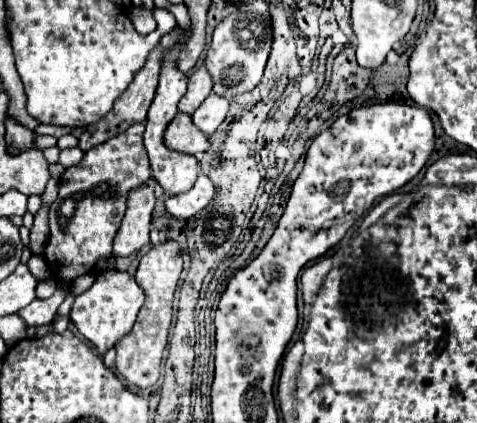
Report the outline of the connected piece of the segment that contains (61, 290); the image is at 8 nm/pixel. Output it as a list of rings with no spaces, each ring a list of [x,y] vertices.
[[[59,284],[57,290],[55,290],[55,294],[53,294],[51,298],[47,298],[47,300],[37,300],[37,298],[35,298],[31,304],[27,304],[25,308],[21,308],[17,314],[21,316],[21,320],[23,320],[27,326],[47,324],[47,322],[51,322],[51,320],[55,318],[57,308],[59,308],[59,304],[65,300],[67,292],[69,292],[69,288],[63,286],[63,284]]]

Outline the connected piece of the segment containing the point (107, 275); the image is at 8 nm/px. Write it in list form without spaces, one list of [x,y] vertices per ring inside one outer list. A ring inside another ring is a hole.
[[[119,270],[103,272],[97,276],[95,284],[87,292],[83,292],[75,298],[69,318],[75,322],[77,330],[97,348],[99,356],[103,356],[107,350],[115,348],[123,336],[127,336],[131,332],[135,316],[143,304],[143,298],[145,296],[143,296],[139,284],[127,272],[119,272]]]

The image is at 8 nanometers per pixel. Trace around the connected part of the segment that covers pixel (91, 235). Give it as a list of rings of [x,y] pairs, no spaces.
[[[133,124],[123,134],[93,146],[77,166],[63,172],[59,196],[49,208],[51,234],[45,248],[45,262],[57,280],[65,282],[91,274],[97,260],[111,256],[111,244],[125,216],[129,192],[151,178],[143,130],[145,124]]]

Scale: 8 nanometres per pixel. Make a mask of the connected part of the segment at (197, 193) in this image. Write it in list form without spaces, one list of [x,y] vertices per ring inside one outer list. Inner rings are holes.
[[[199,174],[195,186],[185,192],[185,194],[177,194],[165,200],[165,208],[173,218],[185,220],[195,216],[199,210],[203,210],[213,198],[213,184],[205,174]]]

